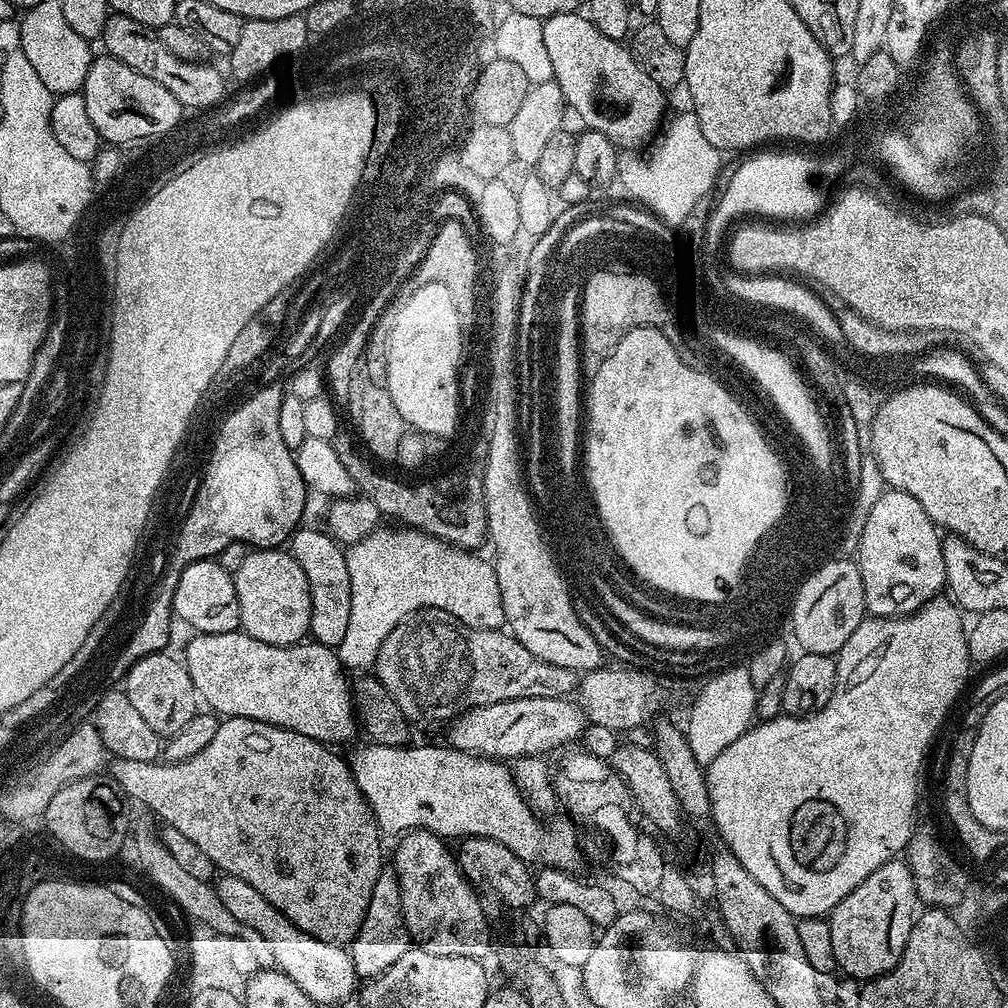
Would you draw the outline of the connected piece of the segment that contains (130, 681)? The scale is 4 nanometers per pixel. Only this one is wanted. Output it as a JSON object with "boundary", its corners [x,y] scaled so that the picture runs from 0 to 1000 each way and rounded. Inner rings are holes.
{"boundary":[[[166,646],[154,647],[137,656],[121,676],[121,686],[129,692],[137,709],[145,712],[149,724],[153,724],[160,732],[177,728],[188,712],[196,705],[194,682],[188,673],[187,663],[175,652],[167,651]]]}

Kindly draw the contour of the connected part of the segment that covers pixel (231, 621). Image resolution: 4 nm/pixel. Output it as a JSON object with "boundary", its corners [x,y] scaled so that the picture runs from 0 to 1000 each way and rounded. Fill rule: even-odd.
{"boundary":[[[197,556],[177,573],[177,581],[173,585],[171,606],[174,614],[188,619],[194,629],[224,629],[238,623],[238,606],[236,605],[236,589],[231,568],[220,565],[220,562],[213,556]]]}

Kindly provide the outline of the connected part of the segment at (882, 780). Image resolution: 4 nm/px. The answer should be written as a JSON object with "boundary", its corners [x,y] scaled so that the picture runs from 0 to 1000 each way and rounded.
{"boundary":[[[930,593],[919,597],[910,607],[904,607],[901,611],[886,611],[884,613],[858,613],[839,633],[839,641],[829,648],[829,680],[827,688],[823,688],[823,696],[815,700],[813,706],[807,706],[805,710],[784,710],[775,708],[766,714],[757,714],[742,723],[732,736],[726,736],[708,752],[708,756],[701,759],[700,773],[702,776],[702,788],[706,801],[706,821],[718,834],[717,840],[723,841],[744,863],[744,867],[754,878],[780,903],[785,909],[797,911],[797,909],[820,910],[825,902],[851,880],[867,863],[874,861],[880,853],[890,852],[900,842],[901,835],[906,829],[907,818],[910,816],[909,808],[911,801],[906,797],[906,787],[909,783],[909,763],[913,758],[914,747],[921,738],[921,731],[925,728],[929,718],[932,718],[934,707],[938,702],[949,701],[948,693],[956,687],[960,679],[960,628],[958,615],[953,604],[940,593]]]}

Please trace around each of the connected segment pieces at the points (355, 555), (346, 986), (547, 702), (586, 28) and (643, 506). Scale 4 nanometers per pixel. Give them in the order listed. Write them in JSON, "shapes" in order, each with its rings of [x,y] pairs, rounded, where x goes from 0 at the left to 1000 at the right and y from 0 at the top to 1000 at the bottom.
{"shapes":[[[[377,522],[359,534],[353,540],[346,540],[343,544],[345,554],[345,564],[347,565],[347,621],[343,621],[343,633],[339,633],[335,644],[335,650],[342,664],[361,663],[357,665],[365,665],[373,658],[373,650],[379,641],[379,637],[383,637],[383,629],[387,629],[387,625],[391,625],[391,621],[395,621],[395,617],[399,617],[403,612],[408,611],[411,607],[416,607],[418,603],[434,603],[435,605],[442,605],[450,613],[454,613],[462,620],[463,623],[491,623],[495,624],[500,619],[500,606],[498,605],[498,591],[494,585],[494,573],[492,572],[491,563],[487,559],[484,560],[478,553],[472,552],[471,547],[463,544],[451,544],[449,540],[441,540],[440,537],[433,535],[431,532],[424,532],[421,528],[416,528],[413,524],[404,522],[393,522],[393,525],[382,524]]],[[[219,868],[213,874],[212,880],[216,891],[220,891],[220,899],[228,903],[236,915],[248,919],[268,938],[270,953],[277,963],[284,965],[288,974],[292,974],[315,998],[321,996],[341,996],[352,989],[355,984],[355,969],[351,962],[349,945],[340,937],[319,935],[300,923],[296,923],[275,901],[268,899],[252,879],[240,875],[240,871]]],[[[510,692],[484,698],[480,702],[468,702],[458,706],[447,715],[448,734],[447,741],[456,746],[466,746],[469,750],[491,752],[497,756],[511,756],[516,750],[537,750],[544,748],[547,742],[556,742],[566,734],[574,735],[578,731],[581,721],[581,711],[574,697],[563,692]]],[[[574,11],[550,14],[539,21],[539,26],[542,54],[546,54],[548,78],[554,81],[558,89],[561,104],[566,110],[568,107],[575,114],[580,128],[601,133],[601,137],[605,137],[605,141],[611,144],[612,148],[638,148],[652,134],[653,125],[658,124],[661,119],[660,92],[652,88],[649,77],[645,77],[641,69],[633,65],[633,62],[627,58],[626,51],[621,50],[618,43],[609,38],[596,36],[595,31],[587,27],[587,21],[576,15]]],[[[630,325],[625,327],[609,343],[607,357],[599,361],[599,369],[591,373],[591,385],[581,394],[581,432],[583,433],[583,461],[587,471],[587,480],[591,480],[591,493],[595,504],[599,504],[599,516],[603,516],[603,524],[607,524],[607,532],[611,532],[611,540],[615,540],[615,548],[625,557],[625,563],[634,567],[646,579],[653,579],[657,585],[667,583],[667,587],[679,587],[679,595],[683,591],[690,591],[697,600],[706,591],[714,594],[714,583],[718,579],[726,579],[730,575],[730,567],[734,567],[734,560],[738,560],[738,552],[742,552],[742,544],[750,532],[758,529],[758,524],[774,512],[774,500],[778,500],[778,472],[774,472],[774,460],[770,460],[770,452],[758,444],[758,437],[754,437],[754,429],[742,421],[738,409],[706,381],[706,377],[698,377],[698,373],[690,373],[690,369],[683,369],[675,357],[671,357],[671,347],[651,325]]]]}

